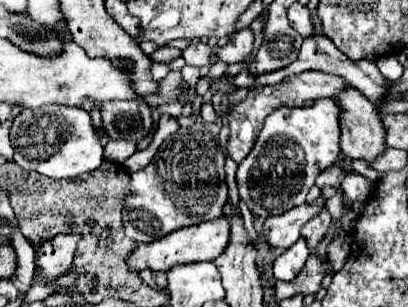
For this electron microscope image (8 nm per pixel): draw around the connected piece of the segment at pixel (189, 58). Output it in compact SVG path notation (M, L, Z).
M198 42L198 44L190 44L182 52L182 58L190 66L206 66L210 62L210 54L212 54L212 48L208 44L204 44L204 42Z

